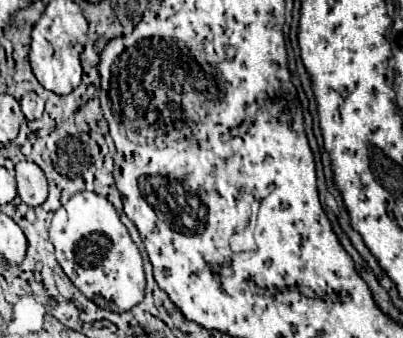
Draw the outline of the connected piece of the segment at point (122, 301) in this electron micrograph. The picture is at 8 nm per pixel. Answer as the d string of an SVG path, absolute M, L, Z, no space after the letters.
M91 191L75 193L55 211L49 237L65 275L97 307L123 313L143 301L145 273L141 253L115 207L105 197Z

